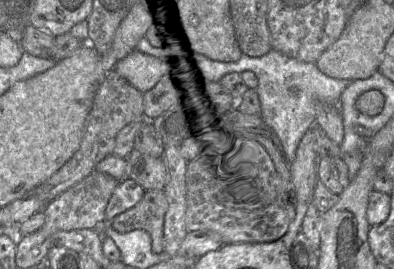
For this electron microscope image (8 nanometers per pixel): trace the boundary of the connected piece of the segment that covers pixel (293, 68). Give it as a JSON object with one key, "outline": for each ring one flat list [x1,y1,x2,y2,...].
{"outline":[[145,38,136,49,149,56,164,61,170,70,171,64,178,59,188,62,203,80,216,79,222,73,251,71,258,80,253,91,256,92,261,107,261,119,277,137,280,150,289,163,304,133,315,124,317,105,321,102,338,104,338,101,351,81,332,78,322,73,315,63,302,62,273,48,263,56,242,56,234,62,212,60,189,51,174,41,165,47,154,47]]}

